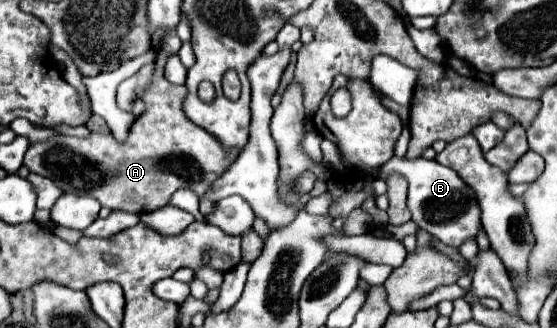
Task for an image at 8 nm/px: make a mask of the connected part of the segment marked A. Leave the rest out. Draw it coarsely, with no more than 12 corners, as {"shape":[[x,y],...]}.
{"shape":[[162,38],[124,142],[58,134],[24,156],[62,192],[134,214],[204,196],[238,152],[184,116]]}

